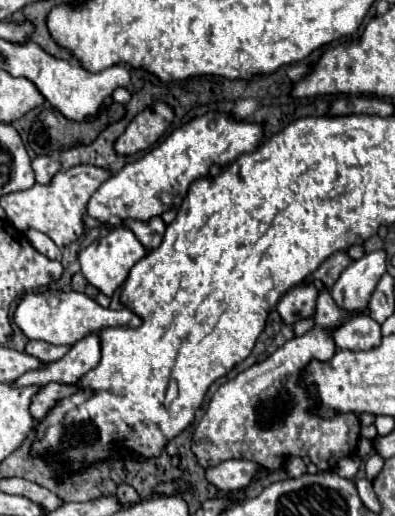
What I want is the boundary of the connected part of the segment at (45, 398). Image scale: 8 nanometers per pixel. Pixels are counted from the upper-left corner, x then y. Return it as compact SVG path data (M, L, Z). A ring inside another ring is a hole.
M55 382L43 386L31 400L31 408L29 408L31 416L41 420L47 414L47 410L55 404L55 400L71 396L75 390L77 390L75 386L63 386L63 384L55 384Z

